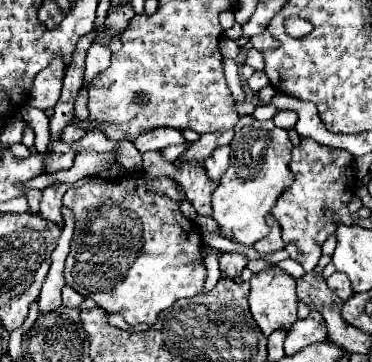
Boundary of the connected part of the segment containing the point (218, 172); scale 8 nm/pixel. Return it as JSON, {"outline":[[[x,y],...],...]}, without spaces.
{"outline":[[[220,147],[214,151],[212,157],[206,159],[204,169],[212,181],[220,181],[220,177],[228,169],[228,163],[230,163],[230,147]]]}

